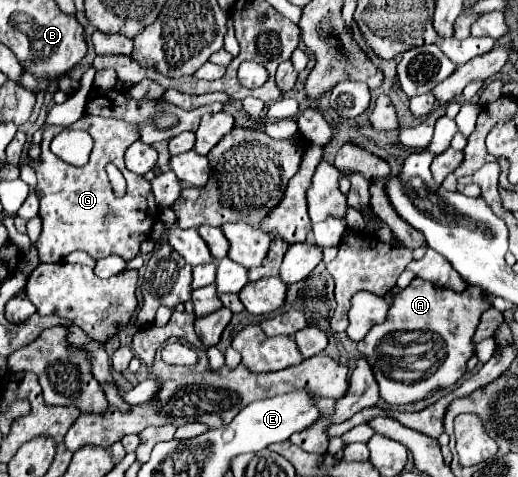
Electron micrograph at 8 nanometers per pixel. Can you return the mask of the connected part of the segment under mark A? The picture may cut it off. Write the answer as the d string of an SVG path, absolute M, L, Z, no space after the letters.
M418 277L412 279L406 289L394 295L386 321L374 325L358 343L358 351L372 365L372 371L380 385L380 397L388 405L406 405L424 397L426 389L420 383L424 371L420 371L418 365L418 359L422 359L422 355L426 353L422 345L428 345L428 391L432 391L434 387L448 389L466 373L466 361L474 355L472 337L478 327L480 315L492 307L492 303L484 299L484 295L486 291L482 287L468 285L466 291L458 293Z

